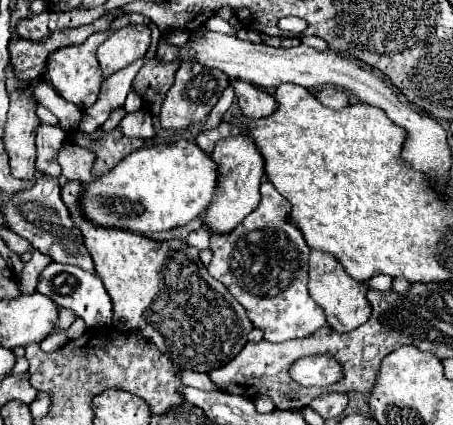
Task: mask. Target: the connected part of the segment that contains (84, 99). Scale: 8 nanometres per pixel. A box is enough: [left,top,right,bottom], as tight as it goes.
[46,17,130,109]

